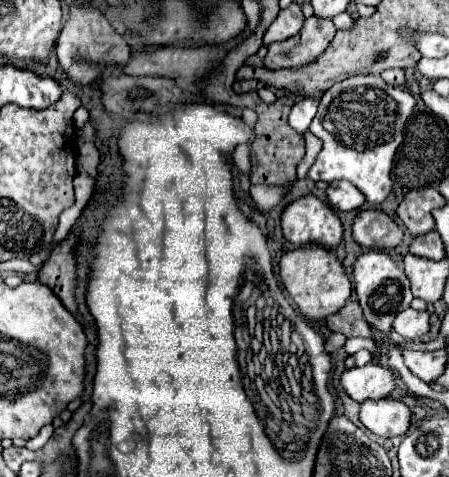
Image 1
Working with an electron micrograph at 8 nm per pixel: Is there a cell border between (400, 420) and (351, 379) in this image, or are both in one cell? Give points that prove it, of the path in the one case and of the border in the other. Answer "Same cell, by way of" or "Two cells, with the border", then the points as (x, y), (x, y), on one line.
Two cells, with the border (360, 403), (365, 402), (366, 400), (384, 399), (387, 397), (394, 396)

